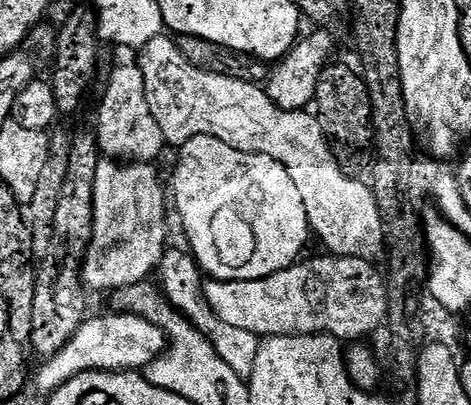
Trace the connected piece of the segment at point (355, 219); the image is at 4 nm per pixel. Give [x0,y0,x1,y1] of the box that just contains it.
[138,34,384,261]

